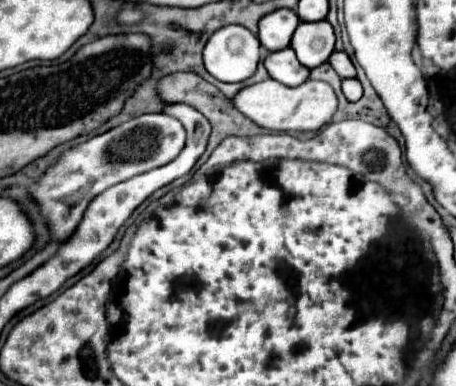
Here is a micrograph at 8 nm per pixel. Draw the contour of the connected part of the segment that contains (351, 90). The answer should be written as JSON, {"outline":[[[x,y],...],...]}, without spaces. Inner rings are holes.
{"outline":[[[346,78],[342,82],[342,92],[344,92],[348,102],[356,102],[356,100],[362,98],[362,86],[360,86],[360,82],[356,78],[350,78],[350,80]]]}

